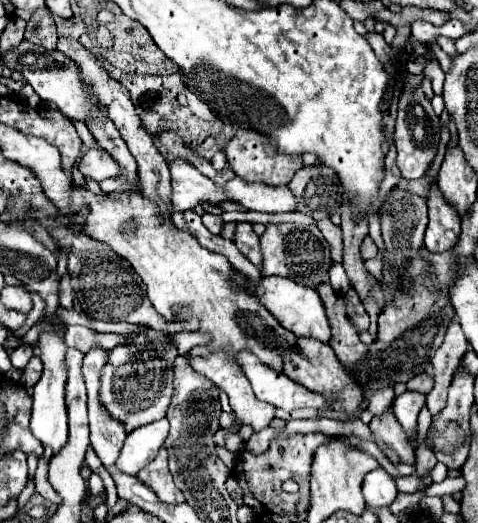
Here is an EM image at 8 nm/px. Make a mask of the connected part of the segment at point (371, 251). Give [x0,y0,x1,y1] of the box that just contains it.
[360,235,378,261]

